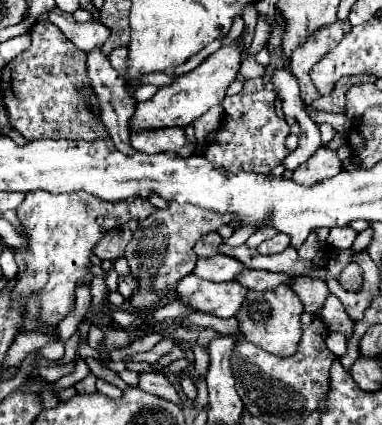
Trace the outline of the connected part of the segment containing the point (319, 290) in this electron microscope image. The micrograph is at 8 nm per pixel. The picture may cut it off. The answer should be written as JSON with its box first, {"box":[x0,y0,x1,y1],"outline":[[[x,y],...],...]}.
{"box":[291,277,329,313],"outline":[[[299,277],[299,279],[295,279],[295,283],[291,287],[301,297],[307,313],[319,313],[327,295],[329,295],[327,283],[323,279],[313,279],[313,277],[301,279]]]}

